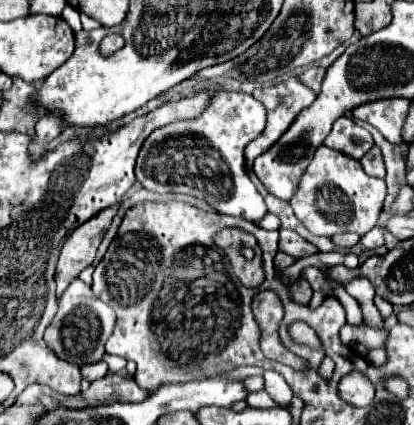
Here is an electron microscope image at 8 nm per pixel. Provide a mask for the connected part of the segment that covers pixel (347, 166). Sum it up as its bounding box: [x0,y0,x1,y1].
[291,144,385,236]

